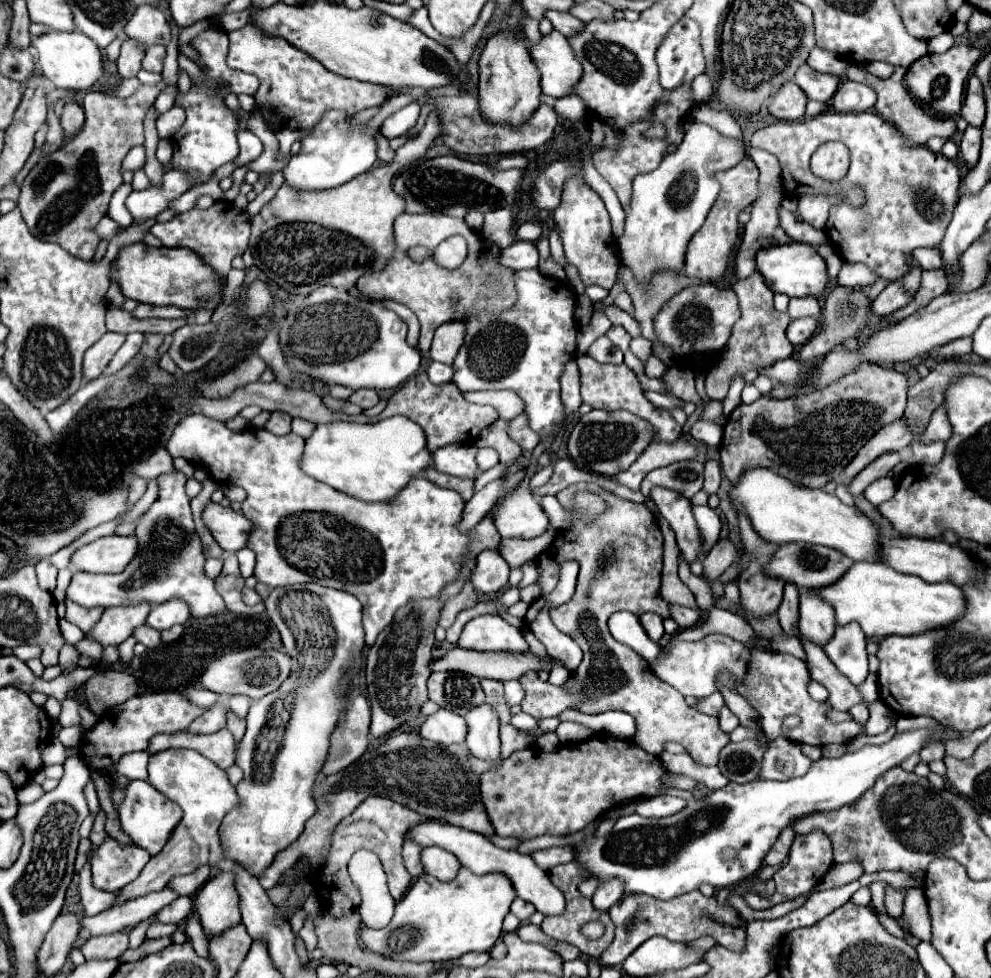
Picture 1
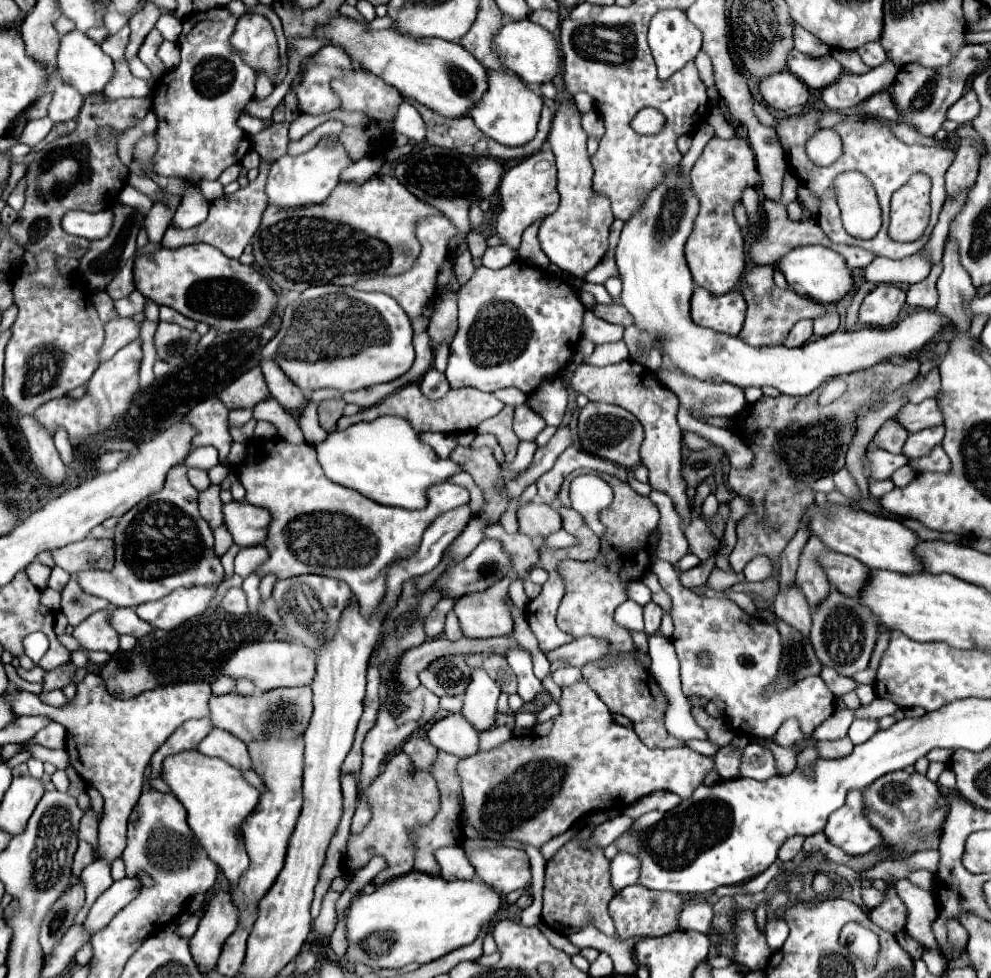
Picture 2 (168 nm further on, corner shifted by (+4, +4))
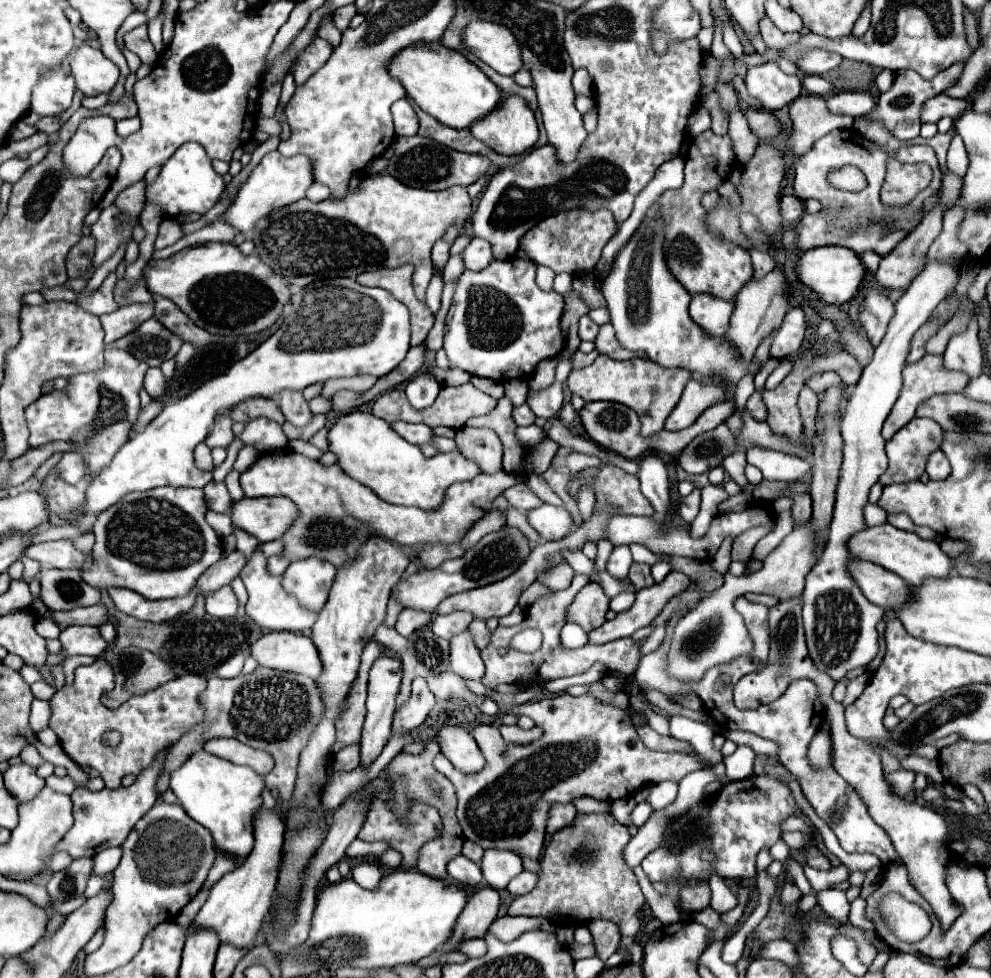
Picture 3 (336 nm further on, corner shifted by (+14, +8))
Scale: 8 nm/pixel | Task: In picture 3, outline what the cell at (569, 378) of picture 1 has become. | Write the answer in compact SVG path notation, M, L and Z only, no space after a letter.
M543 504L527 514L529 524L545 538L545 540L561 540L573 532L575 522L571 514L563 506Z

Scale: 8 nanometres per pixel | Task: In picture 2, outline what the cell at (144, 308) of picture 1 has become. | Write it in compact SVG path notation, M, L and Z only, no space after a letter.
M131 292L127 298L121 298L121 300L117 300L115 302L115 310L117 310L117 314L119 316L135 316L135 314L139 314L139 312L143 312L145 310L145 304L147 304L147 300L141 296L141 292Z

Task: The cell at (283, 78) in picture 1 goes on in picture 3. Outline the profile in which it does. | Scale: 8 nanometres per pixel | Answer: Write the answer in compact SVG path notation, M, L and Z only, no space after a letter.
M315 38L315 40L301 52L301 56L299 56L297 62L295 62L293 76L295 76L297 86L303 84L309 76L313 76L313 74L329 60L331 52L333 52L333 46L331 46L327 40Z

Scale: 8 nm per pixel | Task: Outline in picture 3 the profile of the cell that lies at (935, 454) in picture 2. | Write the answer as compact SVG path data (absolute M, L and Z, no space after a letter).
M941 450L933 452L933 456L929 456L927 474L929 474L931 480L945 480L951 474L951 464Z

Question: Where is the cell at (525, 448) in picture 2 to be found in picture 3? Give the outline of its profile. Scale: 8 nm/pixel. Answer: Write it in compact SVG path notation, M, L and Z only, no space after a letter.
M531 424L531 426L527 426L527 428L517 428L517 438L519 438L519 442L521 442L523 446L531 448L531 446L539 444L539 442L545 438L545 434L543 434L543 428L541 428L541 426Z

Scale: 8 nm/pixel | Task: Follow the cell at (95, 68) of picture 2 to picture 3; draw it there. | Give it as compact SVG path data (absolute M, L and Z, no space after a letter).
M91 46L75 48L71 68L75 84L85 96L109 94L119 80L119 68L101 50Z

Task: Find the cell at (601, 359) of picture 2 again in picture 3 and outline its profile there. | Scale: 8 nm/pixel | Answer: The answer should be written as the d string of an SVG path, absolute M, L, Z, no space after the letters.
M593 350L593 352L589 352L589 354L585 354L585 352L575 352L573 356L571 356L571 366L577 370L577 368L583 368L583 366L589 366L591 362L595 362L595 358L599 356L599 352L597 350Z

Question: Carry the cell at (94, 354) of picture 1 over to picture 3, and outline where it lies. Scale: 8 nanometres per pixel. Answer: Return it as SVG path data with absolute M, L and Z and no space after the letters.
M153 300L147 304L129 304L121 306L111 314L101 316L101 324L105 330L105 344L115 342L121 336L127 336L137 328L141 322L149 320L153 316Z

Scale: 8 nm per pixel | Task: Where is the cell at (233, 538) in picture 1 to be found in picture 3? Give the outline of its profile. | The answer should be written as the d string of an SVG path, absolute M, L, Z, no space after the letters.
M285 496L243 498L231 508L233 526L253 534L261 542L279 540L297 520L297 506Z

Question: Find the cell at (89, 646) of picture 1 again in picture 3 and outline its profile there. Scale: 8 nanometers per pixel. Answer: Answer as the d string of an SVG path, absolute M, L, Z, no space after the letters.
M47 618L37 620L37 622L35 622L35 630L37 630L37 634L43 636L43 638L59 638L59 632L61 632L61 628L59 628L55 622L47 620Z

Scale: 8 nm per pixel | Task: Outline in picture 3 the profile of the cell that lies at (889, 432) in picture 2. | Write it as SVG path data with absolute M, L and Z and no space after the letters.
M925 354L919 362L915 364L907 364L903 370L903 388L901 394L891 410L891 414L887 416L885 424L883 424L883 438L889 440L899 428L903 428L909 420L915 418L915 410L919 408L919 404L923 404L925 400L929 400L935 394L949 394L949 392L963 392L965 384L969 382L969 376L965 372L957 372L957 370L947 370L943 366L943 356L935 356L935 354Z

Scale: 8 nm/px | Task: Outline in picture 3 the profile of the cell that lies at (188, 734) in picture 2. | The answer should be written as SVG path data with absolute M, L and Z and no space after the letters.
M167 750L159 752L153 766L149 766L147 772L137 776L137 780L129 788L117 788L117 790L103 788L97 792L87 788L77 788L71 794L75 824L63 836L63 840L53 848L53 852L63 850L71 858L81 858L81 856L95 856L97 852L111 846L121 846L129 836L129 832L133 830L133 826L137 824L137 820L141 820L157 800L155 784L157 784L157 776L161 774L161 758L165 758L165 754Z

